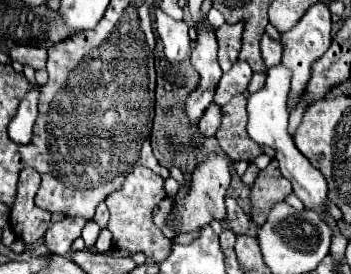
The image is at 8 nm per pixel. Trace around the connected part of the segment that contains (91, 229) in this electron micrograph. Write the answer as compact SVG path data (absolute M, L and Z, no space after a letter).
M89 221L89 223L83 227L83 235L81 235L81 237L83 237L87 249L95 245L95 241L97 241L97 237L99 237L99 231L101 231L101 227L99 227L95 221Z

